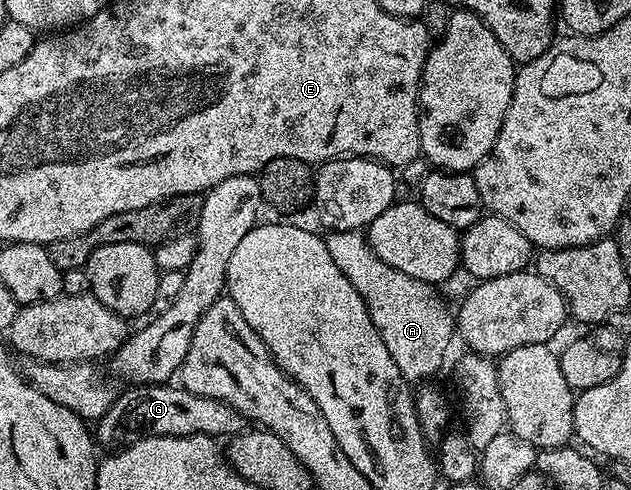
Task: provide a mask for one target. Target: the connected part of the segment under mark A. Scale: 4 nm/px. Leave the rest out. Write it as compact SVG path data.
M360 230L332 231L325 237L325 246L339 271L347 276L351 285L359 291L360 297L369 309L372 322L379 331L380 338L383 339L391 359L395 361L395 365L399 367L405 379L415 381L433 374L442 365L451 339L455 337L454 316L443 305L436 294L437 291L425 281L411 279L403 271L397 271L390 264L384 263L383 259L375 255L373 248L369 246L368 238Z

